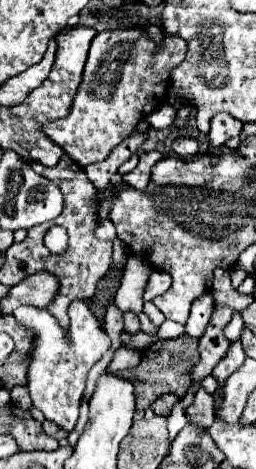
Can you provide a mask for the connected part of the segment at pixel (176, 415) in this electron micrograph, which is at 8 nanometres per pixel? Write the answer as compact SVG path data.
M196 385L196 387L192 387L188 393L186 393L186 397L182 399L182 401L178 401L176 405L174 405L174 409L172 409L172 413L168 415L168 433L170 433L170 445L174 443L174 439L176 439L176 435L186 427L186 419L184 419L184 409L192 403L192 399L194 399L194 393L200 389L200 385Z

